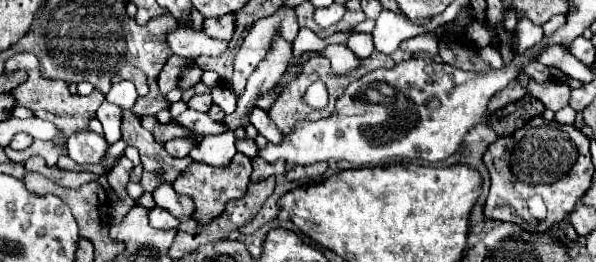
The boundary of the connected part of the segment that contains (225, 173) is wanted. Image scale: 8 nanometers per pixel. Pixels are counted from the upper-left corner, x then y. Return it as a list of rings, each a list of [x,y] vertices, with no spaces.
[[[237,152],[234,159],[224,167],[212,167],[212,165],[206,165],[206,163],[188,165],[180,173],[180,177],[172,183],[172,187],[174,187],[176,193],[192,197],[194,203],[196,203],[194,219],[198,219],[200,223],[208,223],[212,217],[218,217],[218,213],[222,213],[222,209],[226,207],[226,203],[230,199],[238,199],[246,193],[250,183],[250,173],[252,173],[250,158]]]

